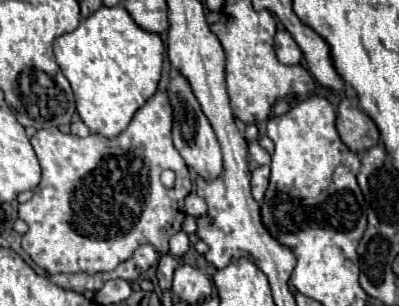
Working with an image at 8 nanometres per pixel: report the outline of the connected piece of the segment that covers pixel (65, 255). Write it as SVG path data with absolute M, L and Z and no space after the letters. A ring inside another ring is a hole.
M156 92L132 118L130 126L116 138L106 138L102 134L90 134L86 138L80 138L80 136L74 136L74 134L62 134L58 128L46 128L46 130L38 130L32 138L30 138L32 146L34 146L34 152L40 160L40 166L42 166L42 180L40 180L40 186L38 186L38 192L34 192L34 196L20 204L18 212L20 212L20 218L28 224L28 232L22 236L22 248L26 250L26 254L40 266L44 268L46 272L50 274L56 274L56 272L64 272L64 274L70 274L70 272L88 272L88 274L96 274L96 272L112 272L116 270L116 266L124 260L128 260L134 250L142 244L152 244L160 254L168 252L168 240L170 240L170 234L176 234L180 232L182 228L182 222L184 222L184 198L190 194L192 190L192 182L190 182L190 174L188 174L188 166L184 162L184 158L178 154L178 150L174 148L172 144L172 108L170 108L170 102L168 102L168 96L164 92ZM162 170L172 170L176 174L176 184L174 188L166 188L162 182L160 182L160 172Z

